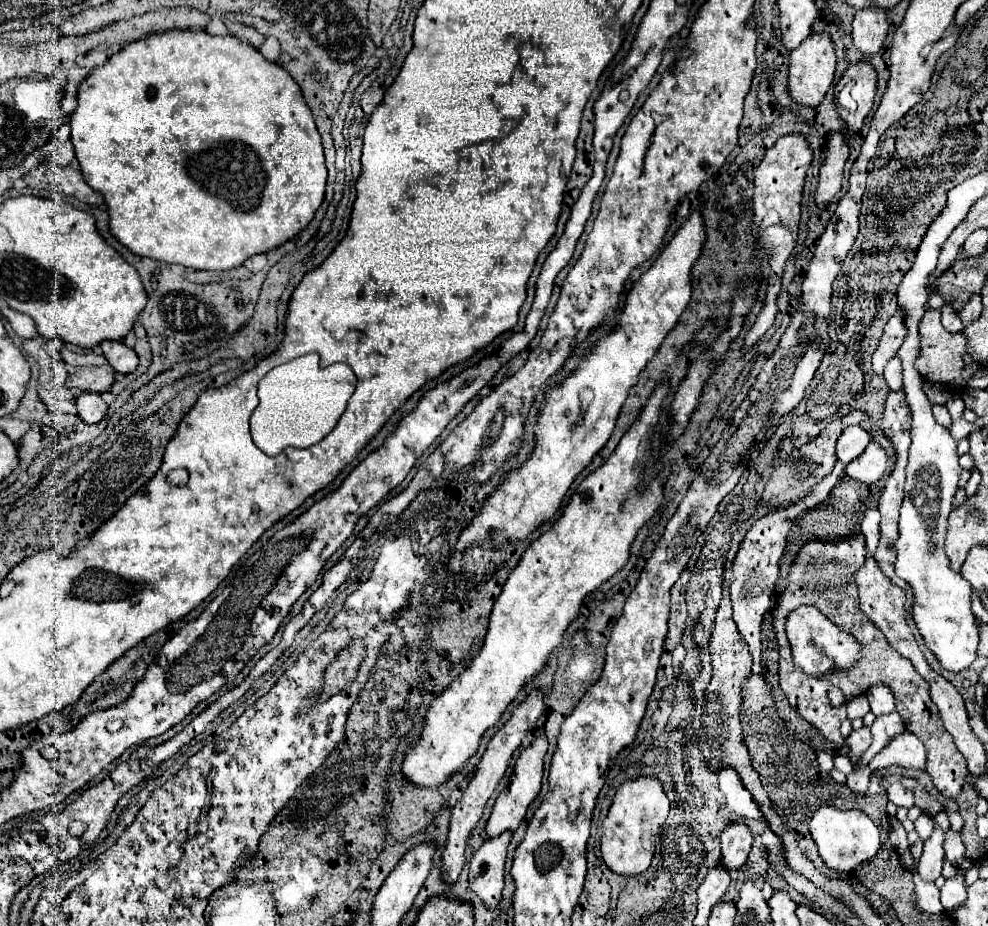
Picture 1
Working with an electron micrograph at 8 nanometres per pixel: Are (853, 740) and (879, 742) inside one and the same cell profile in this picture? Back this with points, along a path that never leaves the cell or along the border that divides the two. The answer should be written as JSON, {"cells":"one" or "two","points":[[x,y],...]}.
{"cells":"two","points":[[855,764],[858,763],[860,757],[872,744],[873,737],[871,734],[870,727]]}

